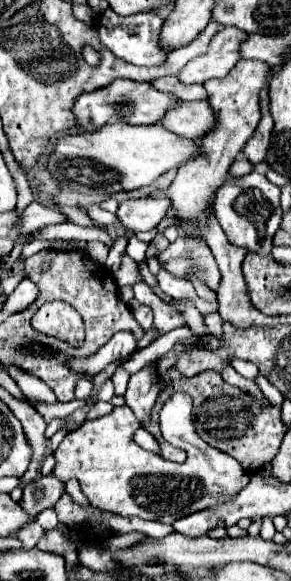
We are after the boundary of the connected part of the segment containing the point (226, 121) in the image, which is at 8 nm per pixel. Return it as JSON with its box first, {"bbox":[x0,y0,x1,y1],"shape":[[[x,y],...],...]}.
{"bbox":[166,61,268,223],"shape":[[[238,61],[232,71],[224,79],[208,79],[204,81],[204,89],[208,93],[208,103],[216,115],[216,125],[204,137],[196,139],[198,155],[184,165],[180,165],[176,179],[172,181],[166,195],[172,199],[172,209],[178,217],[188,221],[204,223],[204,207],[208,207],[208,195],[214,195],[220,185],[224,185],[228,177],[230,165],[236,161],[238,153],[252,137],[256,123],[260,121],[258,97],[266,83],[268,65],[258,61]]]}

